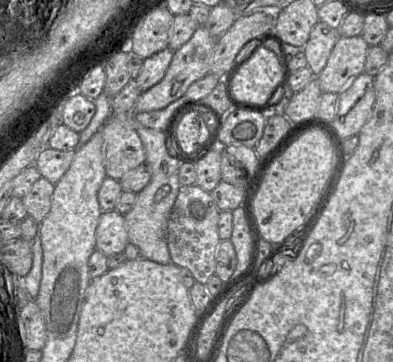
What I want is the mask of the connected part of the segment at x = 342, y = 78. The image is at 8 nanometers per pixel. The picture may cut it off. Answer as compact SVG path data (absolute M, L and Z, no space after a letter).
M362 36L339 37L322 72L317 76L323 92L340 93L355 77L364 72L369 45Z

